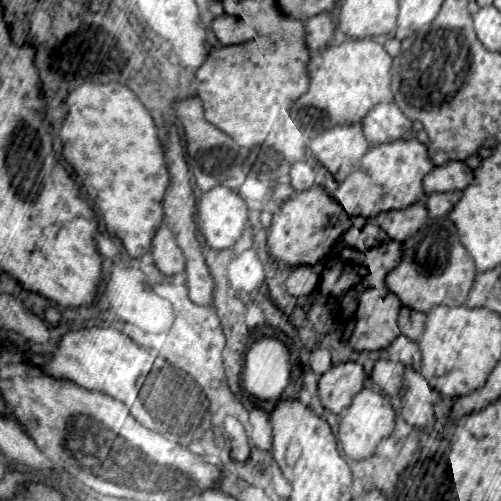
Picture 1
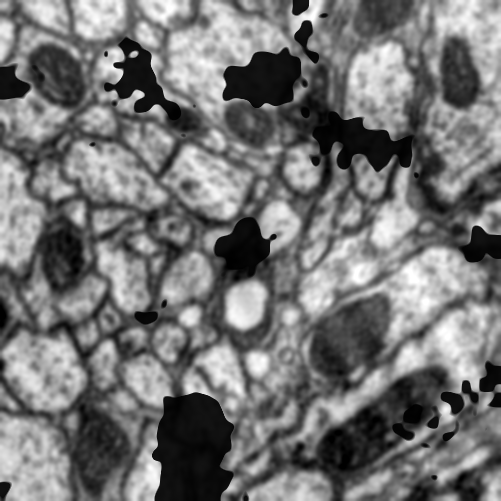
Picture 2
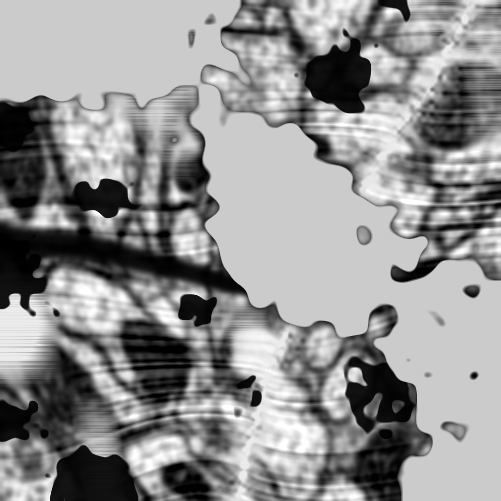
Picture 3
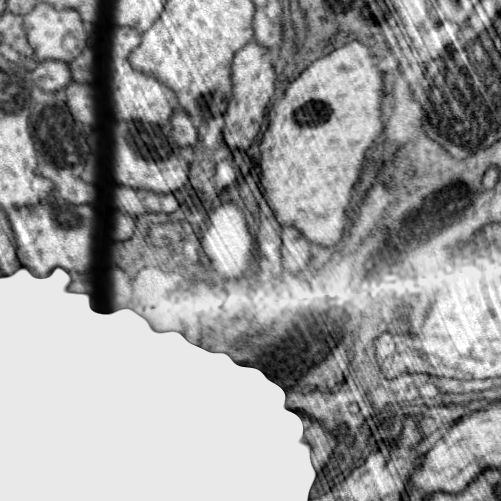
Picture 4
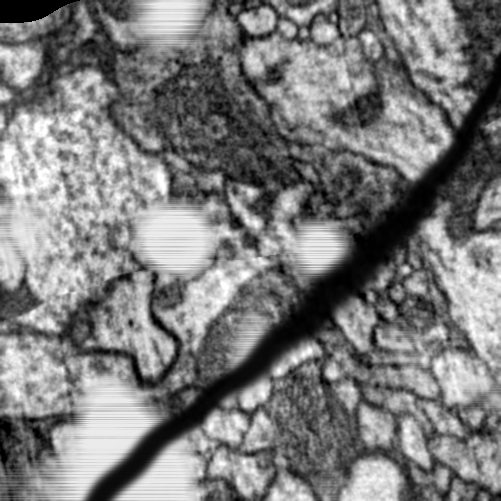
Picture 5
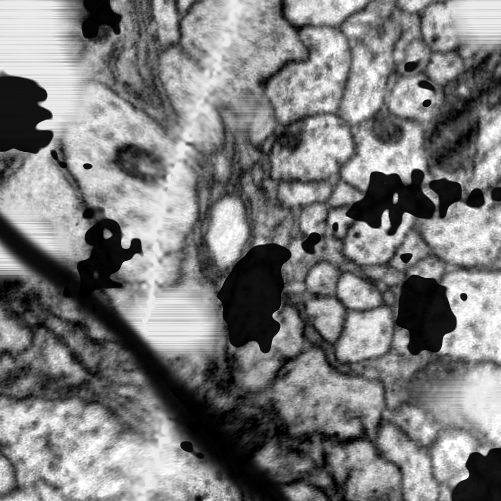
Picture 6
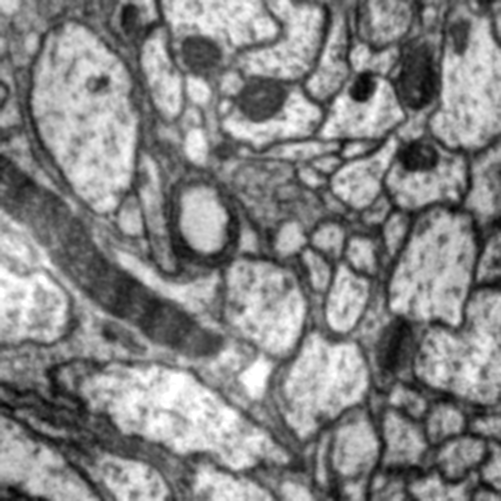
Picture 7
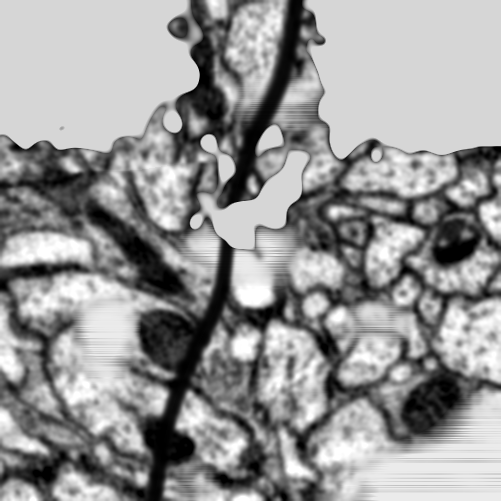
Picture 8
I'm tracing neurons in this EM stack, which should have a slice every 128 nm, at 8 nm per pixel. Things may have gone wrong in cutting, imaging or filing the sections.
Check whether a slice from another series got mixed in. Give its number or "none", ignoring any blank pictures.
5

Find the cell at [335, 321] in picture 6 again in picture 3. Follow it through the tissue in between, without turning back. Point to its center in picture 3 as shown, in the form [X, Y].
[325, 344]

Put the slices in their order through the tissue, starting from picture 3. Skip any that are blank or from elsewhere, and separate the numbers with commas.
3, 1, 2, 8, 7, 4, 6

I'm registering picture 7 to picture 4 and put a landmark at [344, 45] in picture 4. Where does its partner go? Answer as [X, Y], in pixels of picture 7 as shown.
[77, 26]

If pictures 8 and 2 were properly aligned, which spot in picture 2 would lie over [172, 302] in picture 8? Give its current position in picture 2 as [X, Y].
[368, 286]

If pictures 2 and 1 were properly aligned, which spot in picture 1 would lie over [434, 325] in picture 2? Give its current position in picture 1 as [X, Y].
[83, 392]

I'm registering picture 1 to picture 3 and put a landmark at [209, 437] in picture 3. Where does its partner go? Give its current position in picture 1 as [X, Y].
[247, 490]

